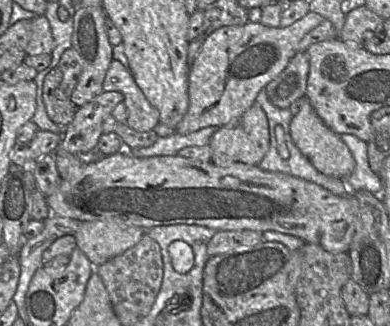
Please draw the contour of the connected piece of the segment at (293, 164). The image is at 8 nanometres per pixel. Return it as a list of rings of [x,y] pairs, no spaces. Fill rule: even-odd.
[[[261,89],[255,101],[264,110],[270,133],[270,147],[259,163],[259,167],[262,170],[269,172],[279,172],[287,175],[291,175],[297,178],[304,179],[306,181],[320,185],[321,187],[329,190],[335,195],[346,196],[352,191],[347,187],[344,179],[335,178],[332,176],[325,175],[319,172],[309,161],[309,159],[304,156],[301,151],[296,147],[296,145],[291,140],[289,134],[289,124],[293,117],[289,108],[281,109],[274,106],[268,99],[264,89]]]

